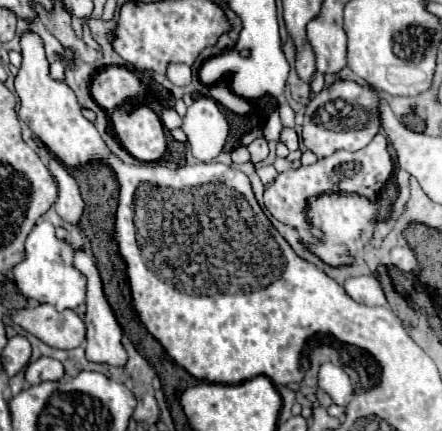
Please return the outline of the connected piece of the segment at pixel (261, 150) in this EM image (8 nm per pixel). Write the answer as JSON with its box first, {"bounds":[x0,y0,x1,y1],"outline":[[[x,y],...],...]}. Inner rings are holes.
{"bounds":[247,138,269,164],"outline":[[[257,138],[253,140],[249,146],[247,146],[249,154],[251,154],[251,162],[257,164],[261,160],[265,160],[269,154],[268,142],[265,142],[265,138]]]}

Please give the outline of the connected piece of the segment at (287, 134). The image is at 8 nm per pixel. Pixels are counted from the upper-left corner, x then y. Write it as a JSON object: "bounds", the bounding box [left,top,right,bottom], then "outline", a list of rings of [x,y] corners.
{"bounds":[281,128,299,152],"outline":[[[285,128],[285,130],[281,132],[281,142],[289,148],[289,152],[299,150],[299,136],[297,136],[297,132],[295,132],[293,128]]]}

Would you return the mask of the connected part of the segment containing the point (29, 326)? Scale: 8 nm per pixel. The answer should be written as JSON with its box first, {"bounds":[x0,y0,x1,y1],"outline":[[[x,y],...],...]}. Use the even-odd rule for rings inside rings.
{"bounds":[11,304,87,350],"outline":[[[49,304],[15,310],[11,318],[45,344],[61,350],[73,350],[83,346],[87,334],[83,320],[73,310],[57,312]]]}

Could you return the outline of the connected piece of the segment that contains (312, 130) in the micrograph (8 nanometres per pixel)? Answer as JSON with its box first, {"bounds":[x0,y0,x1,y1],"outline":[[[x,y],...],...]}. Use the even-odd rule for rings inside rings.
{"bounds":[303,80,379,158],"outline":[[[337,80],[329,88],[323,88],[319,94],[315,94],[307,104],[303,122],[303,142],[307,150],[315,152],[319,158],[325,158],[337,150],[357,152],[365,148],[379,130],[379,92],[355,80]]]}

